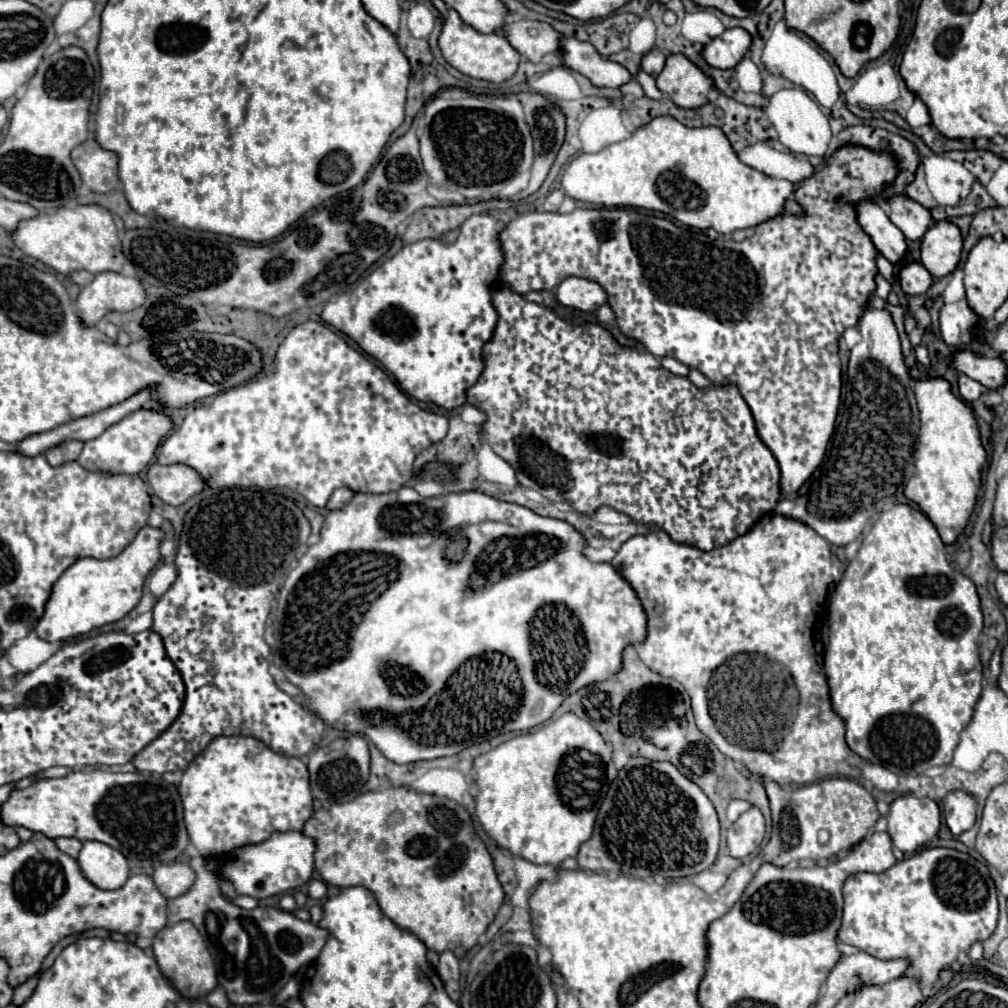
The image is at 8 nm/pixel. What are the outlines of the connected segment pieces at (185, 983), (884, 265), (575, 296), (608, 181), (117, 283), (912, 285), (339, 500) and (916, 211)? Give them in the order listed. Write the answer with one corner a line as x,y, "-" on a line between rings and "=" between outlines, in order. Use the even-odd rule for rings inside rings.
180,921
176,925
166,925
162,931
152,941
154,957
158,961
160,971
172,981
172,985
184,995
184,997
204,997
210,993
218,983
216,983
216,967
212,961
212,955
198,933
198,929
190,921
=
878,255
876,263
878,263
878,271
880,271
880,275
882,275
888,283
894,283
896,277
894,277
894,267
892,267
892,263
886,261
882,255
=
568,277
556,287
556,297
562,305
578,311
596,311
608,303
608,295
596,281
584,277
=
674,117
652,119
646,123
646,127
638,127
632,137
620,143
614,143
598,153
578,155
562,175
562,189
574,201
586,201
604,207
660,211
690,227
714,227
722,235
732,233
734,229
756,227
758,223
780,215
786,197
794,193
794,185
790,181
768,177
744,165
720,127
686,127
=
98,273
90,285
86,285
76,299
76,309
84,327
94,327
110,311
132,311
144,303
144,289
136,277
124,277
120,273
=
906,263
900,269
900,287
908,295
924,295
934,283
934,277
920,263
=
338,489
338,491
334,491
332,493
332,497
330,497
330,501
328,501
328,509
332,511
332,509
340,509
340,507
344,507
350,499
354,497
354,491
350,491
350,489
=
892,197
888,201
888,205
892,209
890,221
910,241
920,241
924,237
924,233
928,231
928,227
934,223
930,211
908,197

